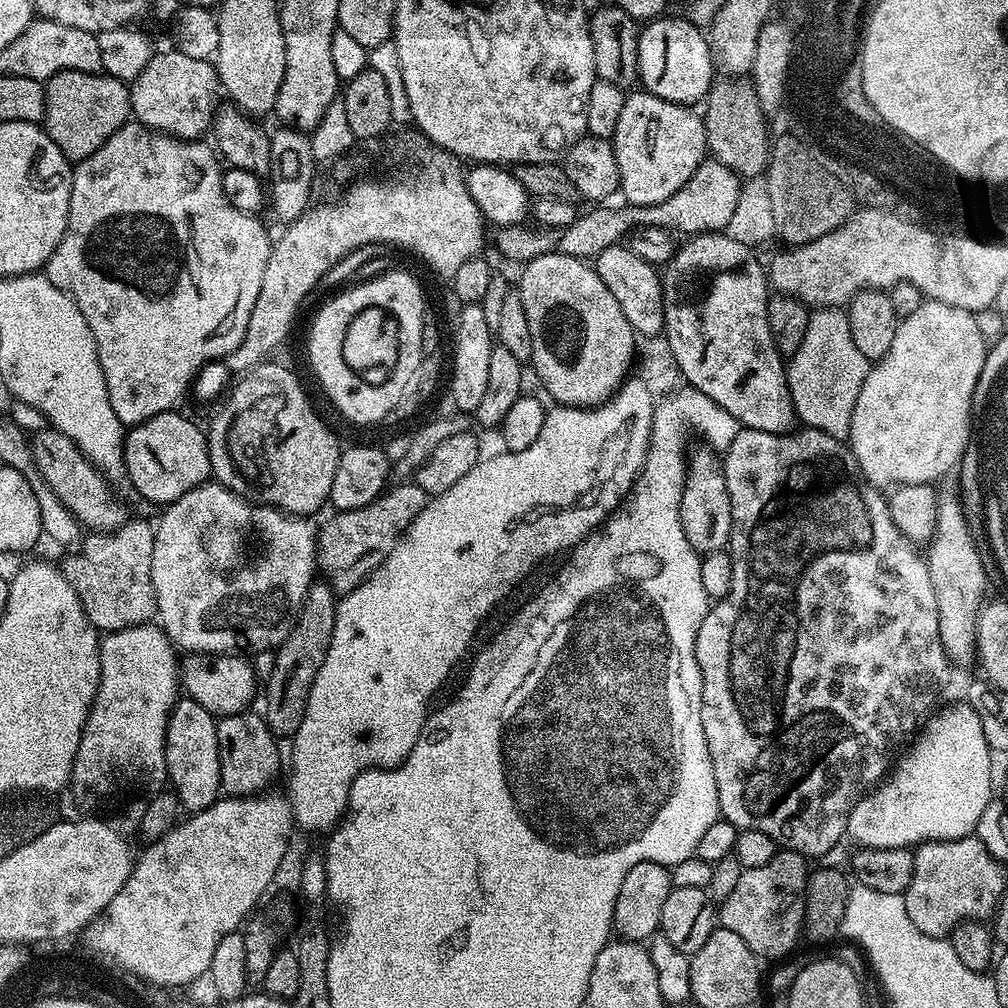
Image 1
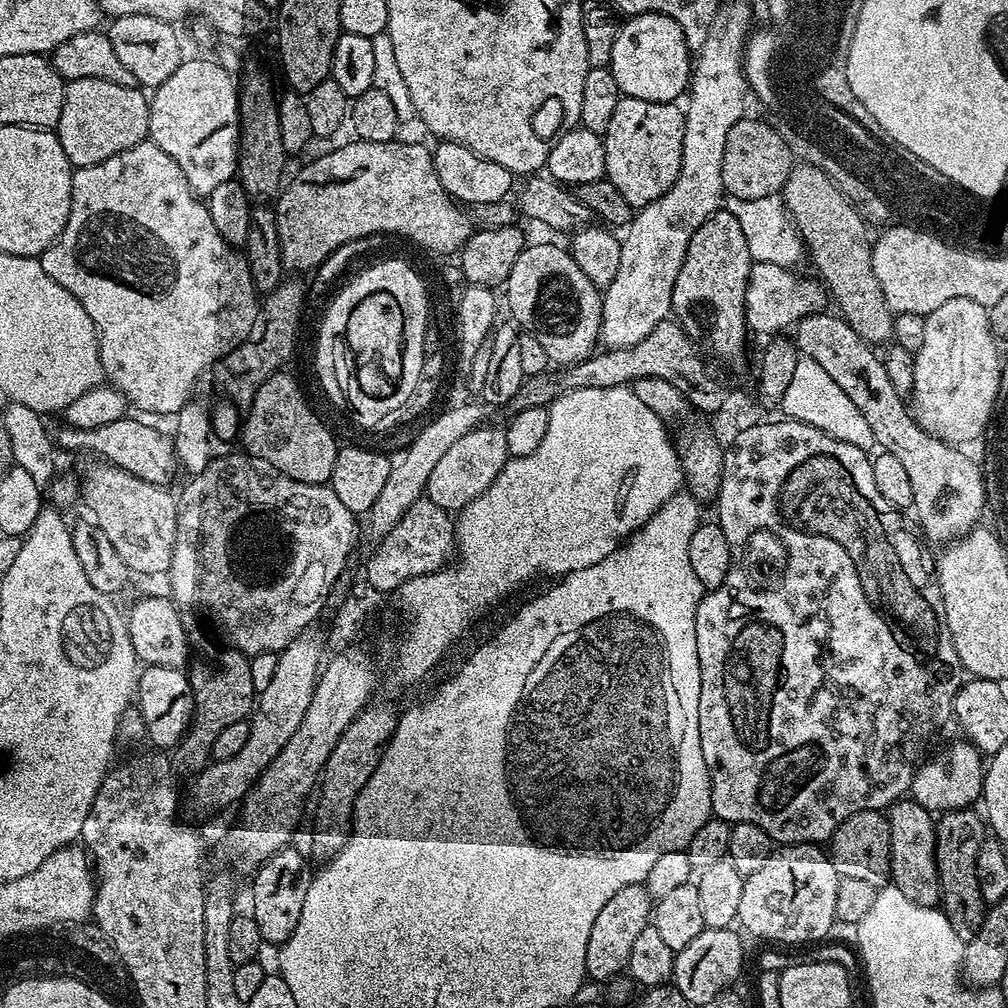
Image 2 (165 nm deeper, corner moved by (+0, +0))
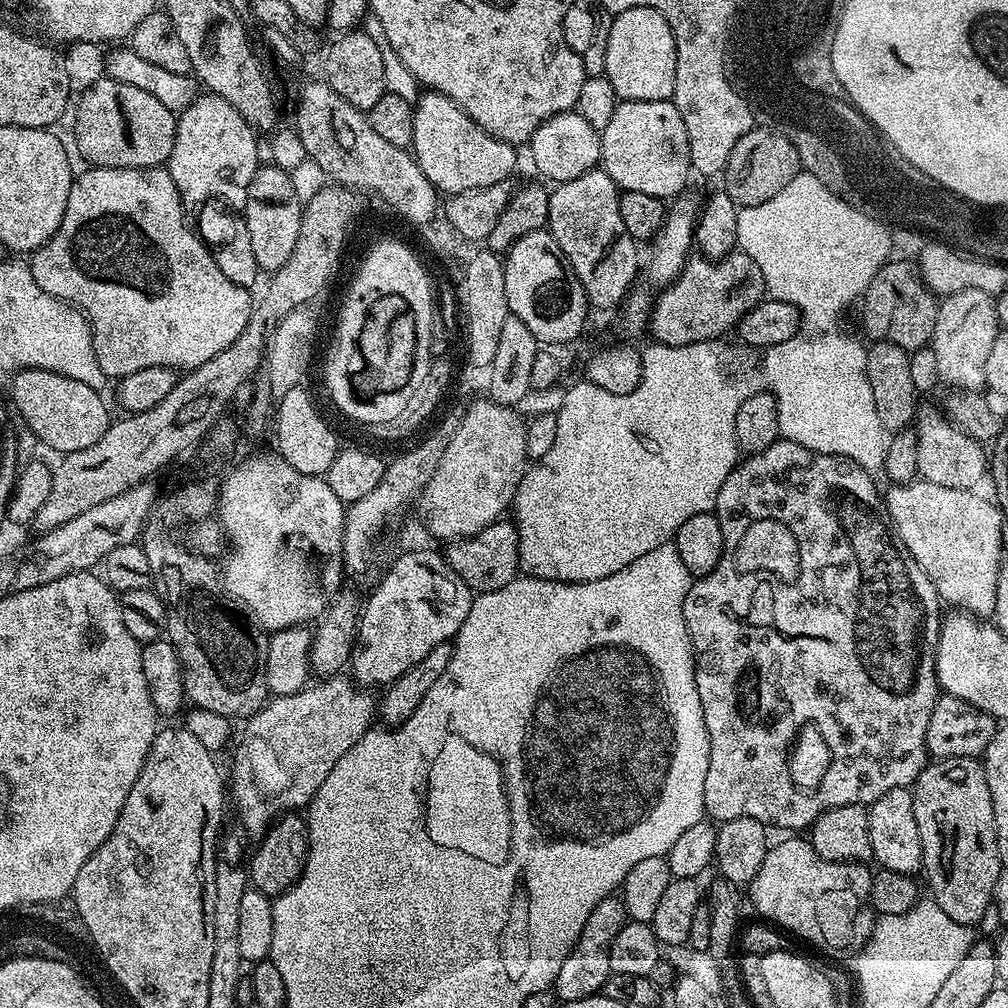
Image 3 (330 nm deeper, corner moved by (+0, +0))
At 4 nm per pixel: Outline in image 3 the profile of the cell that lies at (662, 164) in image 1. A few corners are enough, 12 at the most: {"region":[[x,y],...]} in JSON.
{"region":[[671,100],[617,103],[602,171],[662,201],[687,186],[686,126]]}

